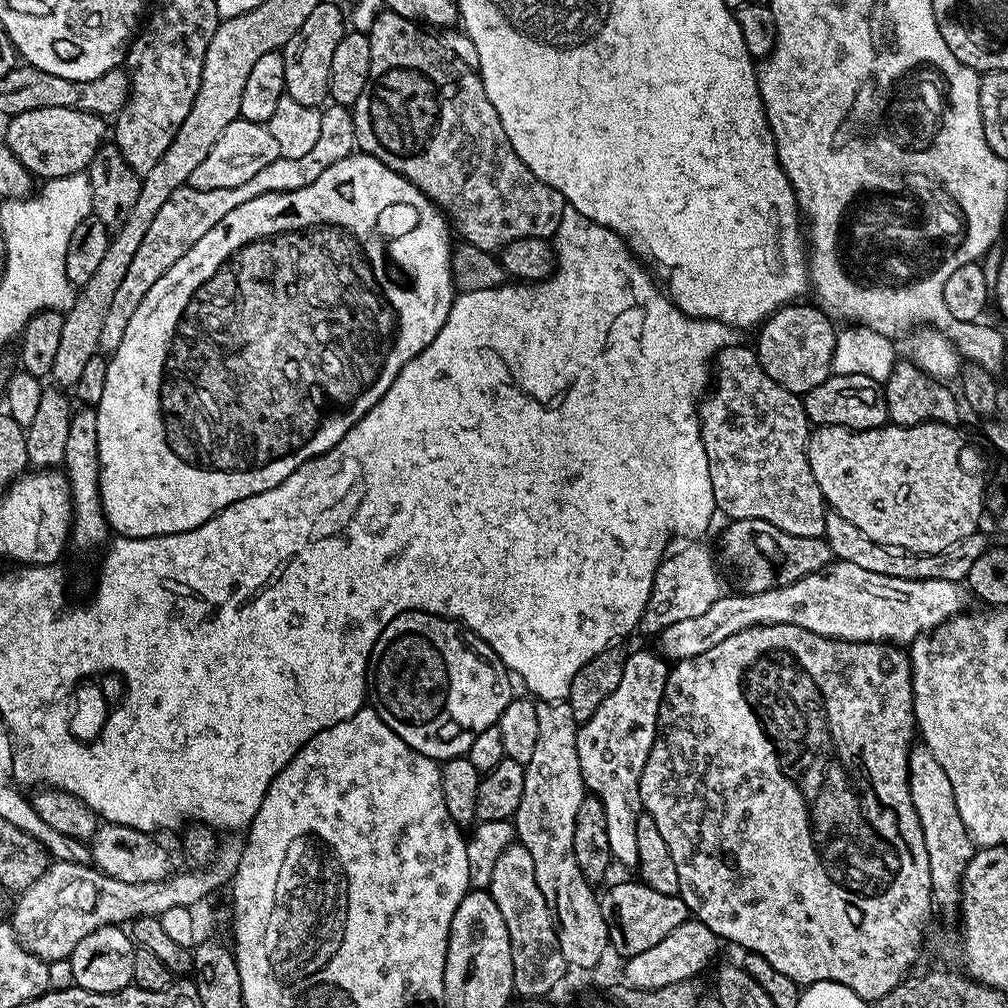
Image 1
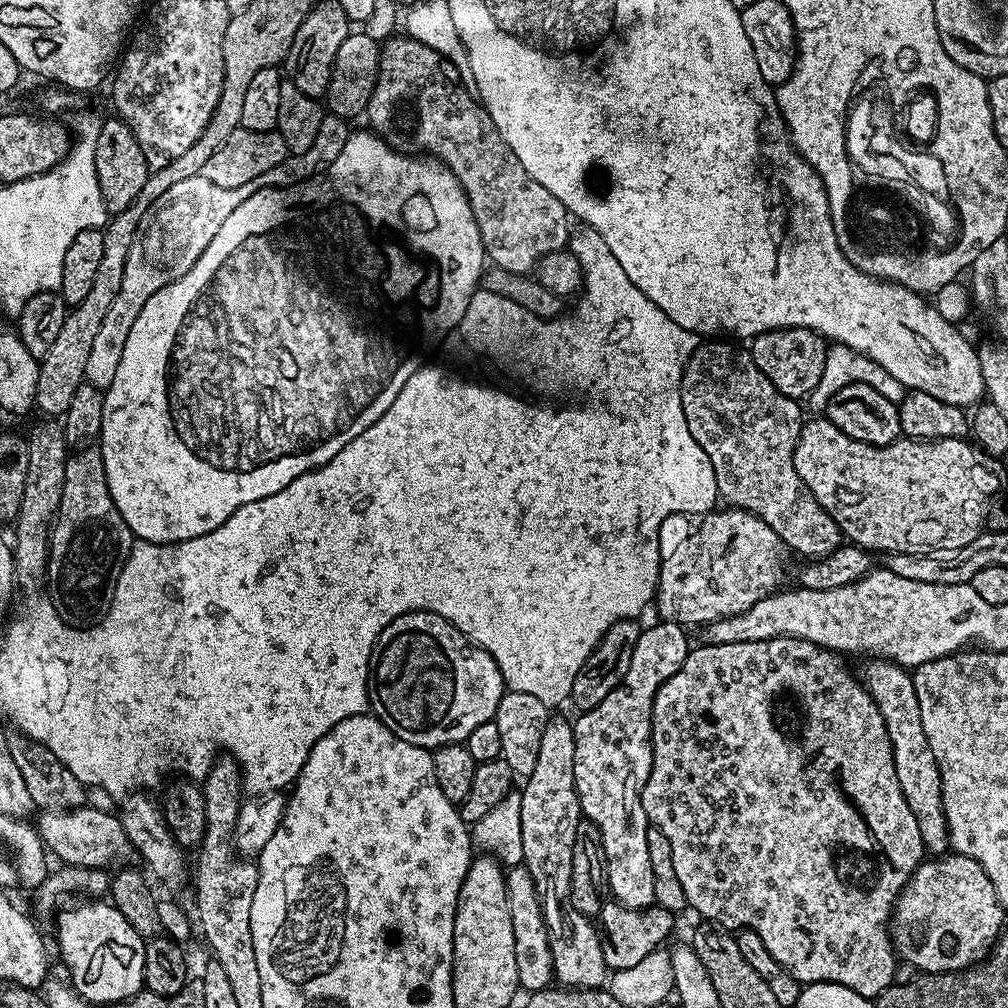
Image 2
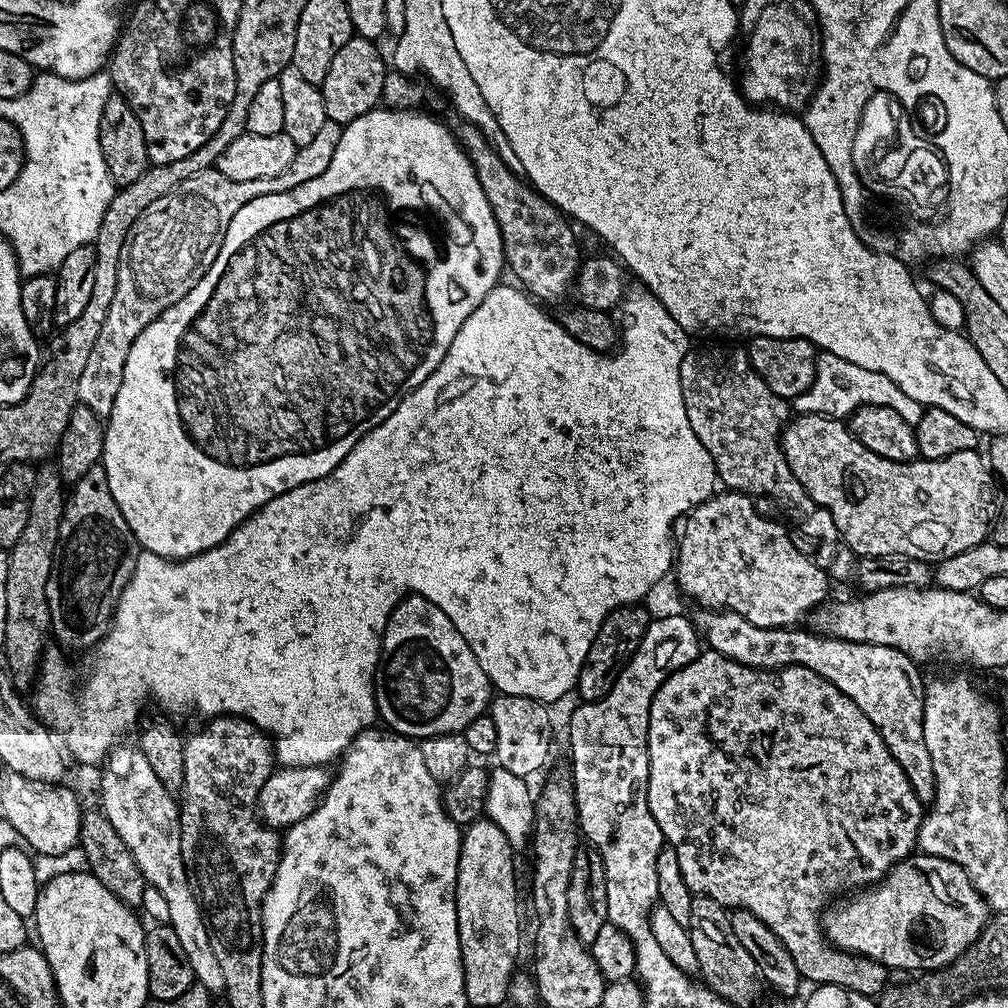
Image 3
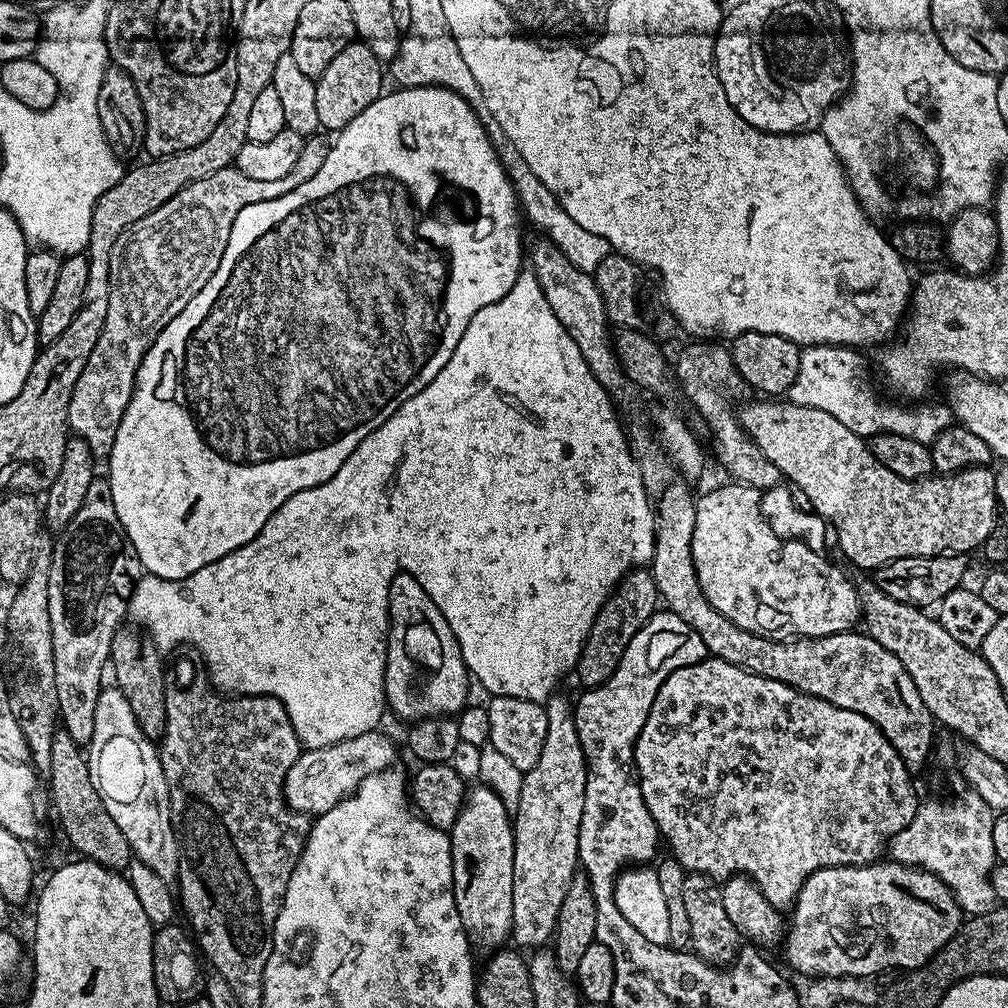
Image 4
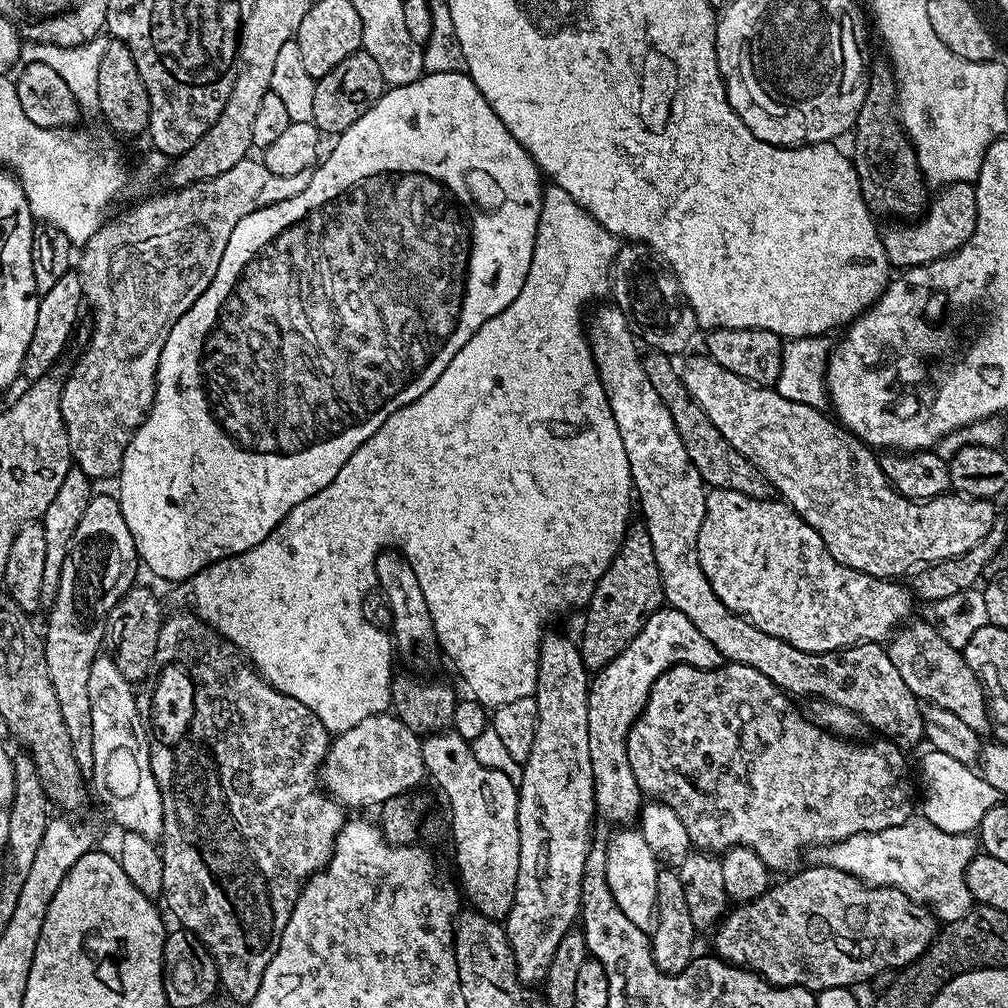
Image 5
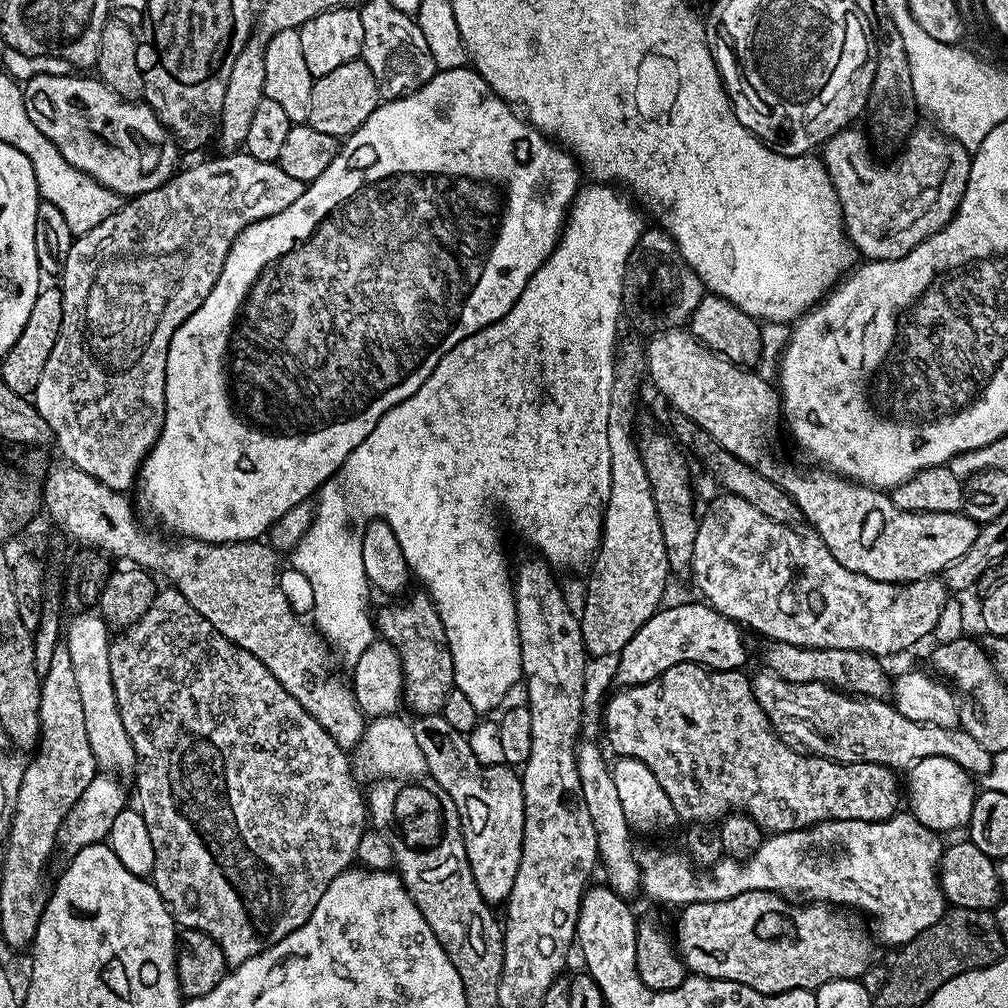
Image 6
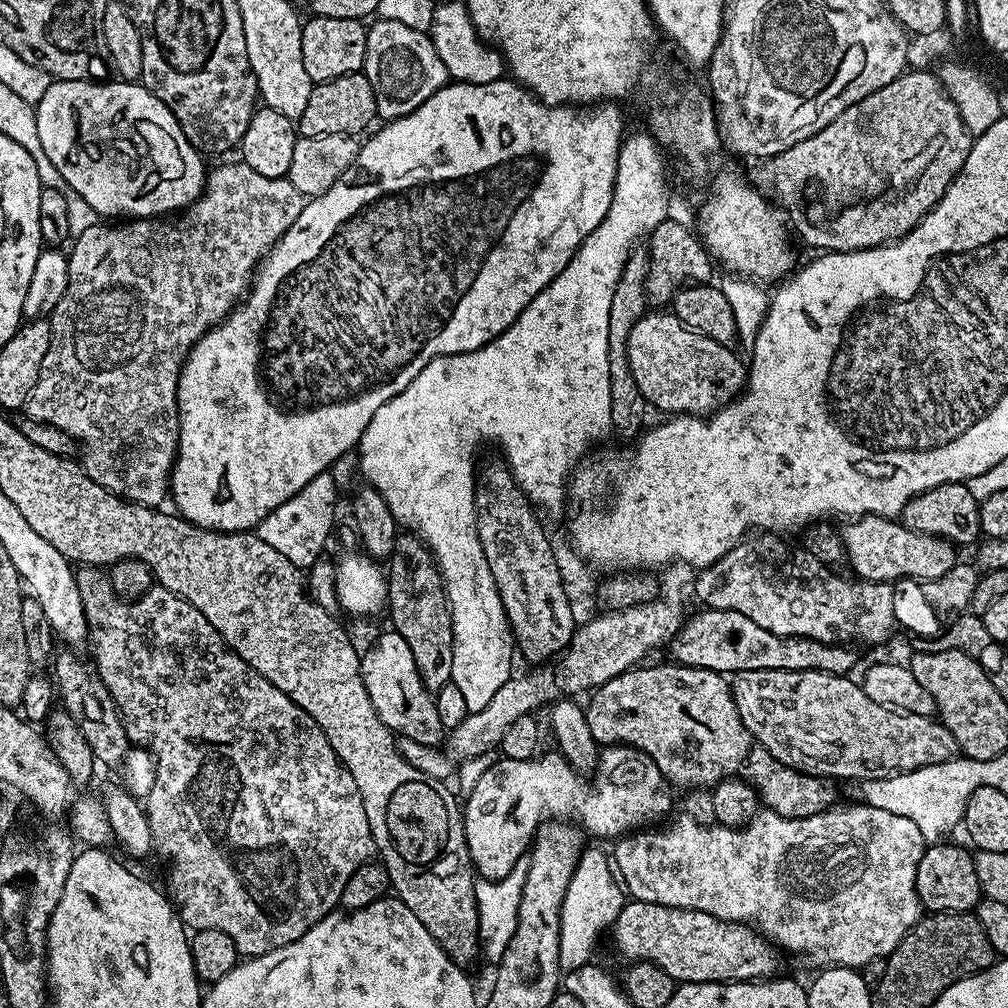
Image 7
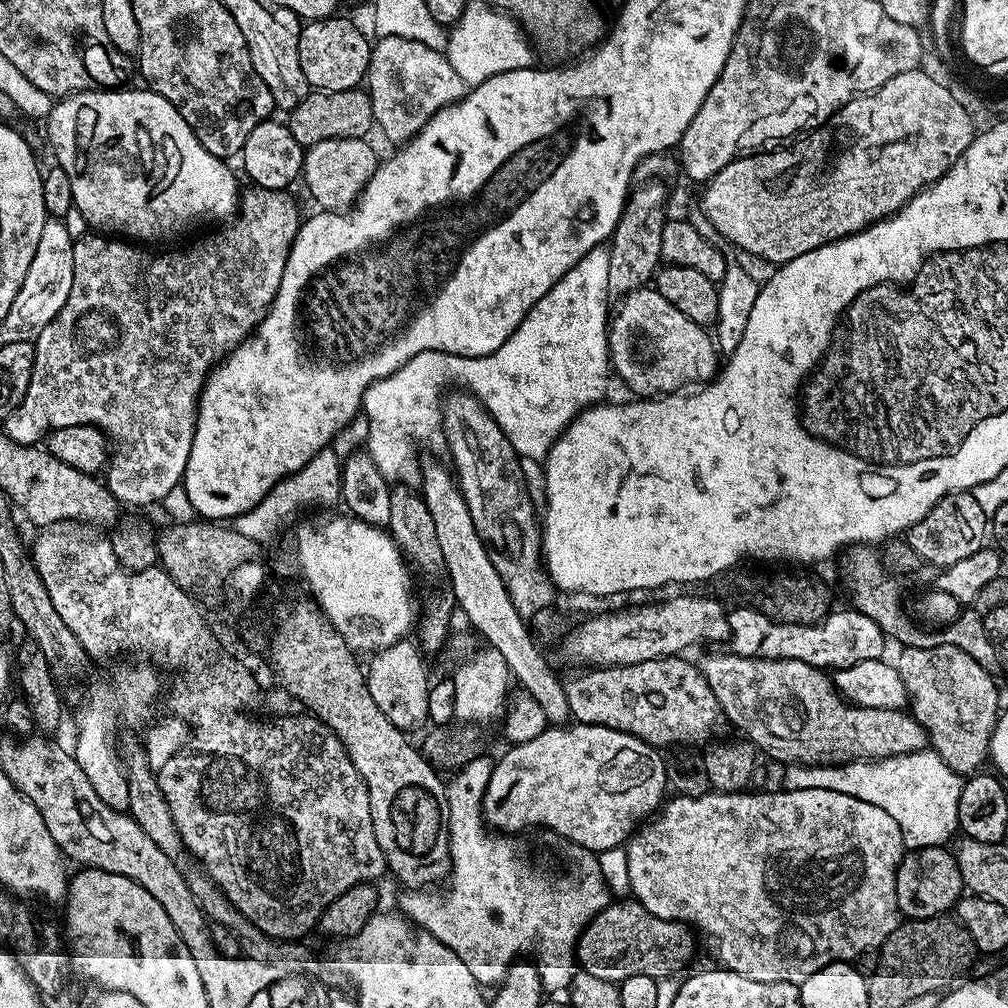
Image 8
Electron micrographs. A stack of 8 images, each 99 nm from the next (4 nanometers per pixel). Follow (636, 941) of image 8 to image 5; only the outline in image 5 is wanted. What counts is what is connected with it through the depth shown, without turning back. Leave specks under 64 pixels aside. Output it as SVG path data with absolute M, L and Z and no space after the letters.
M815 867L804 868L801 872L793 871L791 873L793 876L789 880L784 880L781 884L773 883L768 891L762 893L757 900L737 903L714 928L714 934L716 934L715 955L719 959L728 961L729 964L735 964L759 974L763 980L768 981L770 984L775 984L778 988L802 986L814 993L818 993L827 988L852 988L860 983L863 985L872 976L878 974L879 971L890 970L892 968L895 970L905 968L907 964L918 959L930 946L930 942L935 938L938 931L938 921L925 905L916 903L906 893L897 888L869 886L860 881L856 876L846 874L837 868Z

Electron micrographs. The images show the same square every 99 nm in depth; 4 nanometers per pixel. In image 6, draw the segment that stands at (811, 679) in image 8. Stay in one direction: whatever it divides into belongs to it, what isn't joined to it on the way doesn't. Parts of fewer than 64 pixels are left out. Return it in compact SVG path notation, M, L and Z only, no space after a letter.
M770 671L751 677L752 693L768 716L773 732L805 753L835 760L837 764L881 764L893 770L909 770L920 759L938 755L950 758L969 774L992 769L993 753L986 750L963 727L943 728L902 718L887 699L853 696L830 684L790 682Z

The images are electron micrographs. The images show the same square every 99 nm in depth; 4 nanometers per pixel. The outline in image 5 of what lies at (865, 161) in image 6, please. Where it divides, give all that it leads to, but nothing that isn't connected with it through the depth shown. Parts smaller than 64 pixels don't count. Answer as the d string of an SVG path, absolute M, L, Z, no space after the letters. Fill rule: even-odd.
M949 184L927 205L917 224L909 228L883 229L882 239L889 265L896 270L917 268L957 252L976 229L976 189L972 184ZM933 203L933 204L932 204Z

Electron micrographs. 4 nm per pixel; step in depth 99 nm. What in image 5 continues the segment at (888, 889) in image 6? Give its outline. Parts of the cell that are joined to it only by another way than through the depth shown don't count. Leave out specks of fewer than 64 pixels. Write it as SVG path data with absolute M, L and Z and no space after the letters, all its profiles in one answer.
M913 818L902 826L854 834L845 840L825 844L819 852L819 863L823 867L842 870L869 886L902 890L916 903L931 909L937 921L957 920L974 907L966 886L966 870L978 855L975 835L946 833L925 818Z

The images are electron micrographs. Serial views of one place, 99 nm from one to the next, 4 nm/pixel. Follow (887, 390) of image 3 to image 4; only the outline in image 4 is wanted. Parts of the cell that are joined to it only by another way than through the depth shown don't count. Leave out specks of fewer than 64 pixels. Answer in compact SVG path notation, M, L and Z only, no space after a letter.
M839 344L807 345L801 349L798 378L788 387L787 401L794 405L810 406L812 409L823 410L833 415L846 429L863 440L870 440L882 432L898 434L900 437L913 438L916 442L931 445L938 434L955 425L956 419L951 407L947 404L920 406L914 408L894 408L878 401L873 386L865 382L866 362L861 351Z

